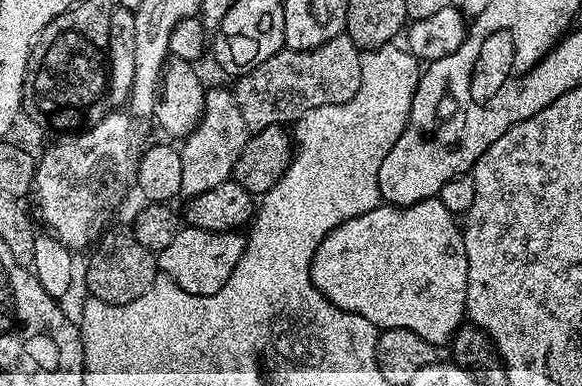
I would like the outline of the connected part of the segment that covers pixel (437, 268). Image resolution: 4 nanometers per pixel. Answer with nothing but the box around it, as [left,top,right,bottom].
[311,197,467,345]

